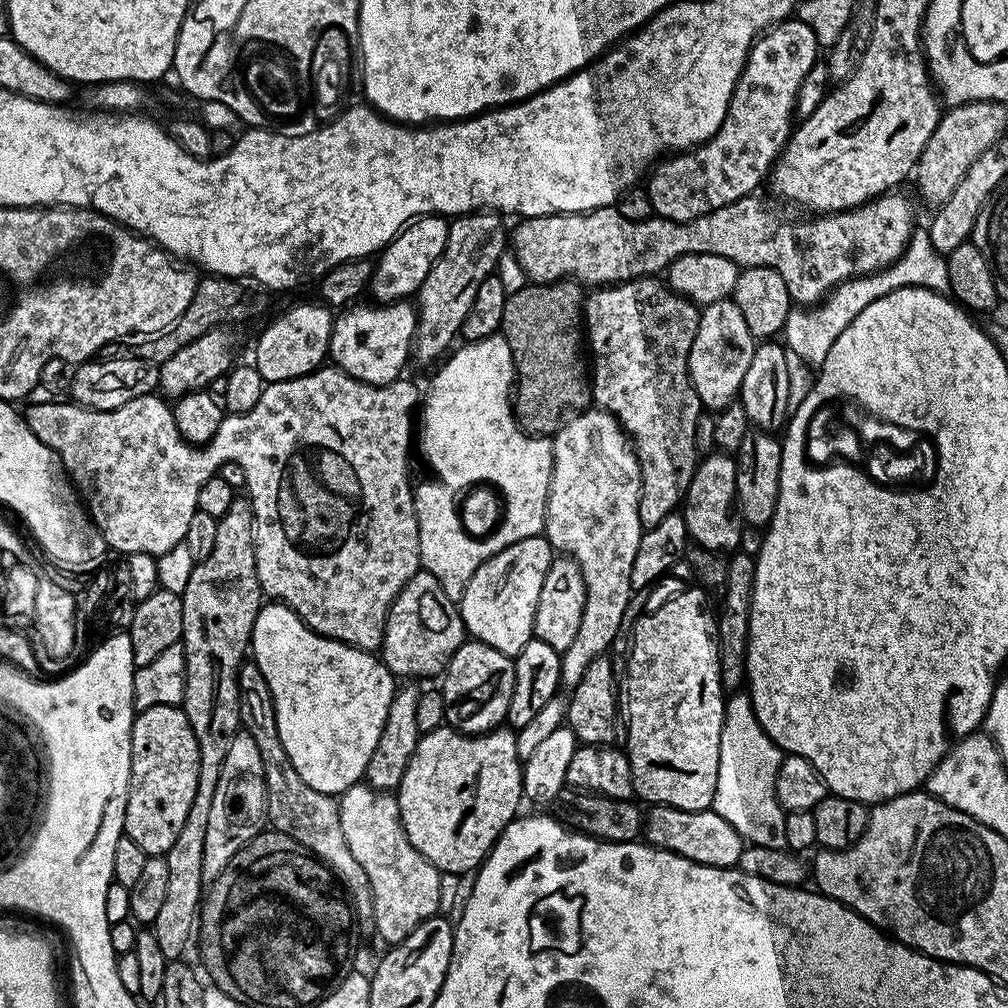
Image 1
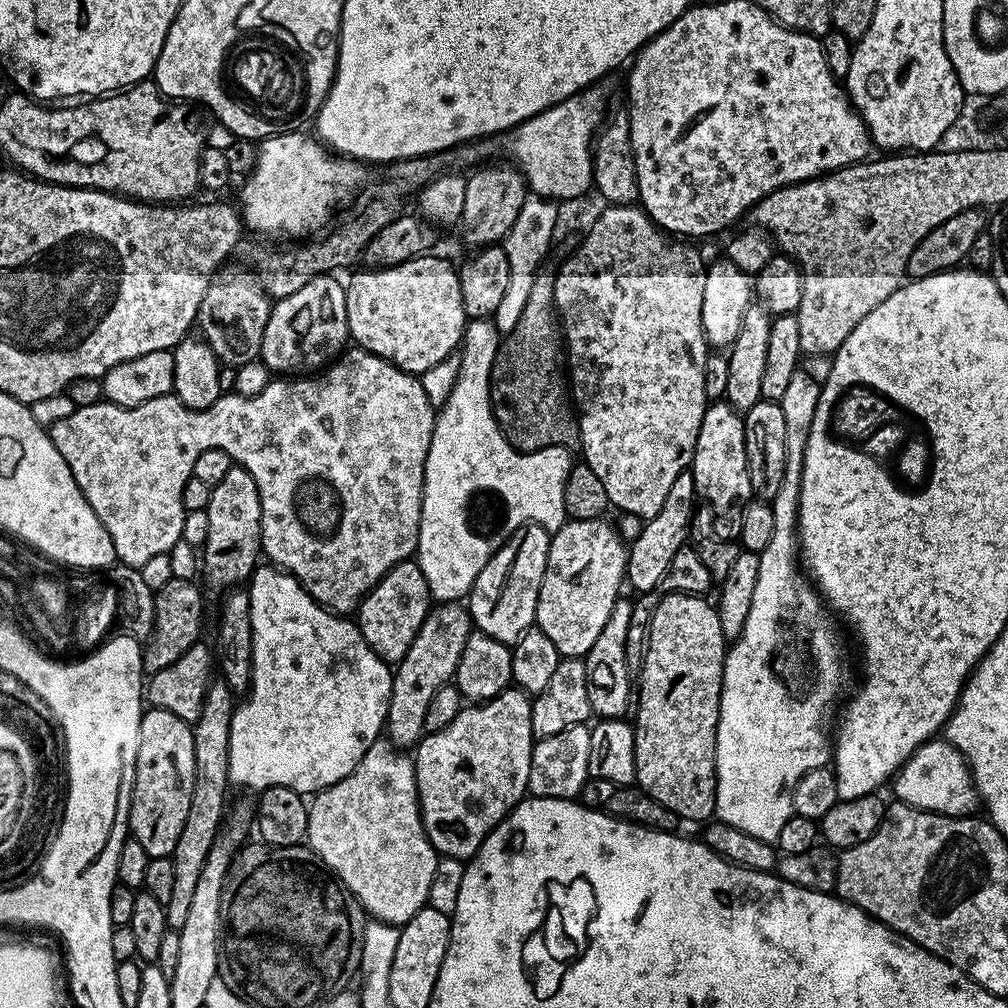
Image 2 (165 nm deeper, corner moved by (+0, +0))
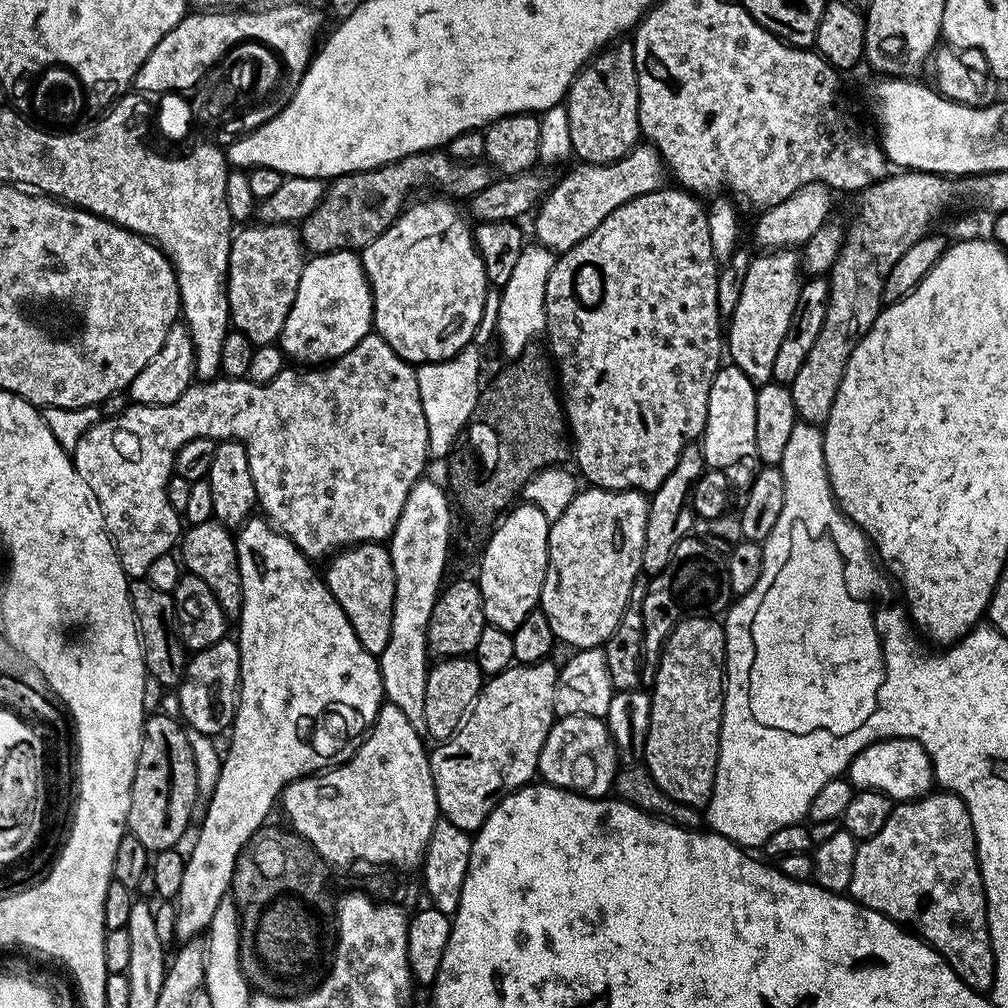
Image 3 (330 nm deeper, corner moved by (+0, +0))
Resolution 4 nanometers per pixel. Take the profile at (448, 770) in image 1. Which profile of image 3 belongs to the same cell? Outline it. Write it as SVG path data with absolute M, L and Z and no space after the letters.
M547 659L538 664L516 664L505 672L499 672L497 676L487 677L468 719L451 738L439 741L435 745L436 749L431 749L432 777L440 816L462 831L475 833L508 793L525 787L537 775L543 743L557 719L554 690L558 668L552 663L551 659Z

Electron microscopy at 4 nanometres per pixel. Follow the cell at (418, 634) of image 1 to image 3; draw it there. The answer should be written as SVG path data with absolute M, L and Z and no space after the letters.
M380 542L349 546L335 553L327 564L322 579L330 594L334 594L346 618L350 618L358 642L366 646L370 655L379 658L382 650L386 650L386 642L390 642L390 624L394 618L394 566L387 547Z

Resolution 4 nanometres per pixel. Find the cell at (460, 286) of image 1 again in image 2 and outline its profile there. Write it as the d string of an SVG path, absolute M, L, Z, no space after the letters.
M488 164L466 179L466 203L462 205L458 231L464 235L466 243L473 244L473 249L500 244L507 236L510 226L514 226L518 210L522 210L524 205L526 181L515 167L505 164Z

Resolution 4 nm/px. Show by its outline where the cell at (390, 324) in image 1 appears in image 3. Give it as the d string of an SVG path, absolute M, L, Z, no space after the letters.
M432 194L429 200L420 200L417 204L415 202L409 203L399 218L382 234L378 234L378 238L374 238L374 242L367 244L359 253L360 264L364 267L368 284L372 287L372 327L375 335L382 337L390 346L390 350L394 350L394 354L398 354L398 358L402 358L407 364L413 366L442 362L450 359L454 354L458 354L458 350L473 343L478 330L478 322L482 318L482 310L490 285L486 278L486 270L482 266L482 258L476 249L476 243L472 240L473 225L465 213L465 217L460 213L459 207L461 208L461 205L455 199L445 198L440 194Z

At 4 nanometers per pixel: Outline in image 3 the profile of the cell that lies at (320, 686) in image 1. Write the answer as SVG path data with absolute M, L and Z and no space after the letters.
M263 518L248 519L235 533L235 538L244 595L238 617L240 701L230 729L232 741L228 744L228 753L223 753L218 782L212 795L207 797L208 809L192 844L192 853L187 853L182 890L178 890L174 901L176 940L180 942L195 940L207 933L218 902L229 895L240 851L253 834L265 827L267 820L264 819L275 804L277 807L285 786L303 776L314 776L337 764L345 764L360 747L386 700L379 659L358 642L350 618L346 618L342 606L338 606L334 594L330 594L321 573L312 569L315 568L313 561L300 553L289 536L277 532Z

